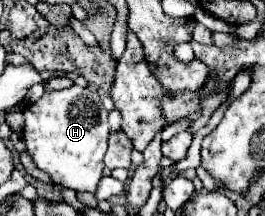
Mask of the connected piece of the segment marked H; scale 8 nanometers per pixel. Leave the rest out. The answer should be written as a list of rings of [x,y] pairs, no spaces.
[[[81,86],[45,92],[37,102],[29,104],[23,114],[23,140],[33,162],[53,178],[55,186],[95,194],[103,178],[103,156],[109,140],[109,112],[103,108],[99,94],[93,88]]]

